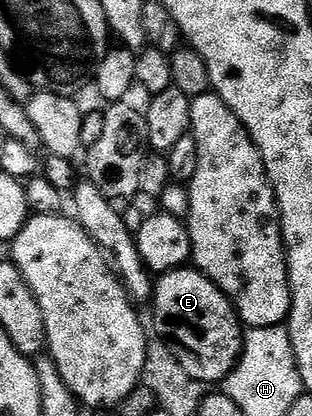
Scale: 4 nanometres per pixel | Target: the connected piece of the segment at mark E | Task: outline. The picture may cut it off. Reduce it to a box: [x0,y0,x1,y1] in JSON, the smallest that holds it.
[153,266,245,386]

